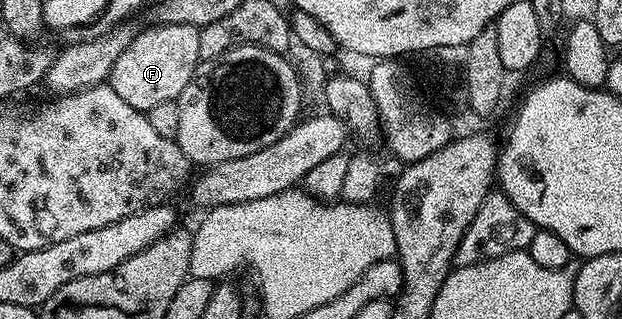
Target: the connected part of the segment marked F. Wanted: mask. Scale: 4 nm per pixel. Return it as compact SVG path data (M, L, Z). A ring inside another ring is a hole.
M152 24L152 29L136 32L135 38L117 55L109 84L129 107L144 111L157 107L157 103L178 101L181 91L193 79L201 64L199 56L199 30L194 25Z

